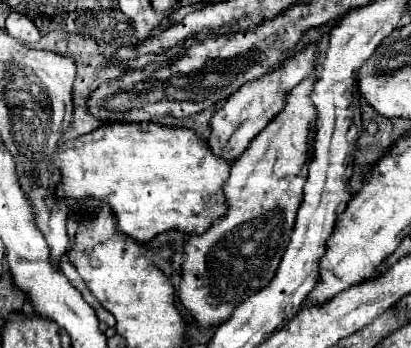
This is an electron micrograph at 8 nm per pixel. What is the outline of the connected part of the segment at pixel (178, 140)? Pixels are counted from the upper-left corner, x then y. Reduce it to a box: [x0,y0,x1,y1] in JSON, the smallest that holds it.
[54,121,234,243]

